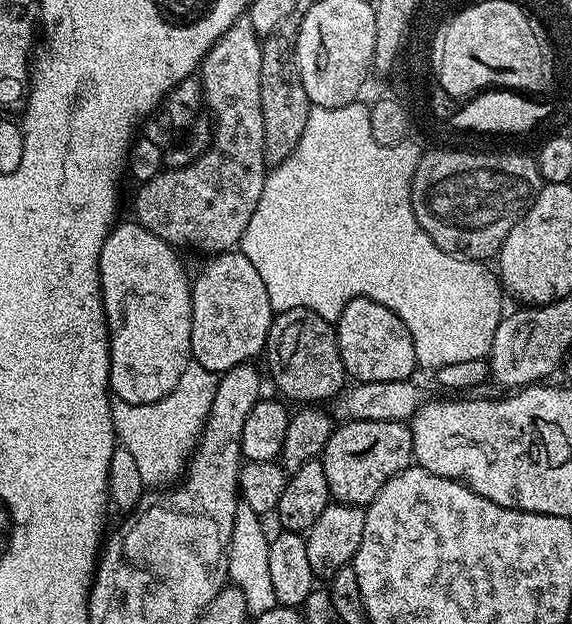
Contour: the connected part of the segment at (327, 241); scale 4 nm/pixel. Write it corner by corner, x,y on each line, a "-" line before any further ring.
354,102
338,108
310,107
307,114
307,126
303,130
303,138
299,138
293,153
266,175
263,194
259,194
259,206
255,206
255,214
251,214
251,222
247,222
247,230
243,234
239,250
244,256
251,258
251,266
255,266
255,270
259,270
259,278
263,278
263,286
267,286
267,298
271,298
274,313
296,308
310,308
315,310
315,314
319,314
319,318
335,322
343,314
345,304
362,296
387,306
387,310
391,310
395,314
399,314
399,318
403,318
403,326
407,326
407,330
411,330
415,358
422,369
436,370
443,366
451,366
451,362
485,360
491,350
495,330
503,315
503,307
501,308
502,285
492,271
489,273
485,269
486,265
482,261
470,260
452,252
439,250
439,246
435,246
435,242
431,242
427,230
423,230
423,226
419,226
419,222
415,218
415,210
411,206
411,182
415,174
415,166
421,161
422,149
416,148
411,140
406,138
395,146
379,146
379,142
375,142
375,138
371,134
369,108
366,105
361,105
361,102

